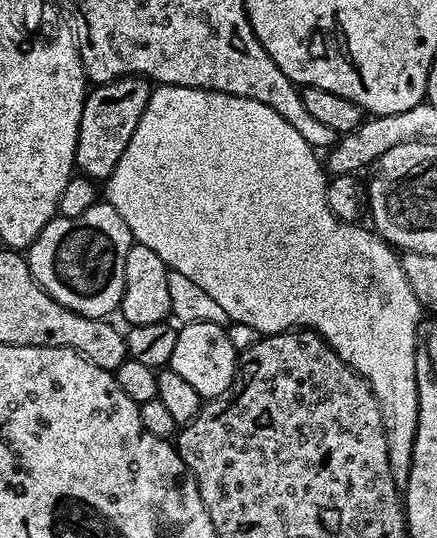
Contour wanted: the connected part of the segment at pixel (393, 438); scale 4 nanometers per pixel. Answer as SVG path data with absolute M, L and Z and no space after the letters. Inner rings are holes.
M160 84L151 91L148 106L144 106L144 114L128 142L124 146L124 154L120 154L120 162L116 162L113 174L105 181L105 199L124 218L131 237L137 243L148 246L148 250L156 250L165 262L167 269L184 274L184 278L192 278L208 298L213 298L228 314L235 324L252 326L259 334L274 336L278 332L291 330L309 330L317 332L326 344L353 372L359 372L365 380L370 381L370 389L380 406L380 414L384 422L384 434L388 442L388 464L392 466L392 478L400 486L404 486L410 477L412 454L418 429L418 387L416 386L416 350L418 349L418 326L420 323L420 305L408 278L402 269L399 253L387 244L377 232L369 227L361 228L358 222L338 220L336 214L328 206L326 185L328 172L320 159L319 153L311 144L304 142L297 132L272 106L264 106L264 102L256 102L252 98L240 98L227 92L213 92L203 88L189 88L175 84Z

